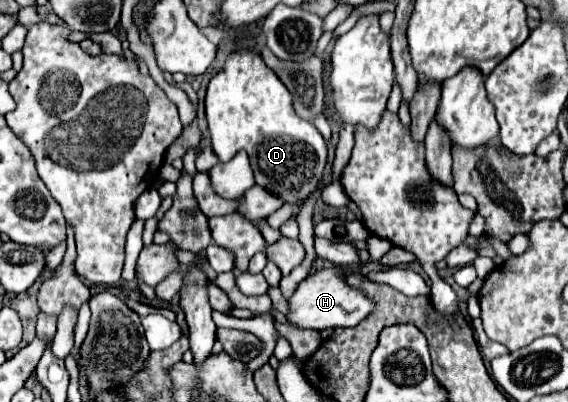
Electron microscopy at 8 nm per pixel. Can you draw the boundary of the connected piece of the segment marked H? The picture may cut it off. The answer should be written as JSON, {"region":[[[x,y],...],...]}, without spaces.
{"region":[[[336,268],[320,270],[306,280],[302,280],[294,294],[288,300],[290,312],[286,314],[286,320],[292,322],[298,328],[312,328],[312,330],[326,330],[326,328],[344,328],[344,326],[356,326],[362,322],[372,310],[374,302],[364,296],[362,290],[352,288],[346,284],[346,274]]]}

